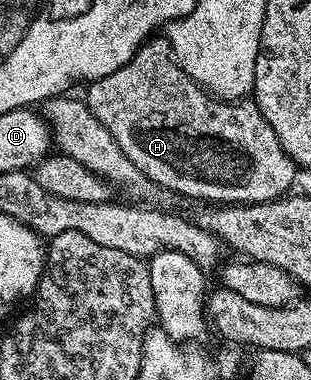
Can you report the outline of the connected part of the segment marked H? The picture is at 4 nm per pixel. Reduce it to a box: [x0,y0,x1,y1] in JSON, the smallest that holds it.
[86,35,295,203]

